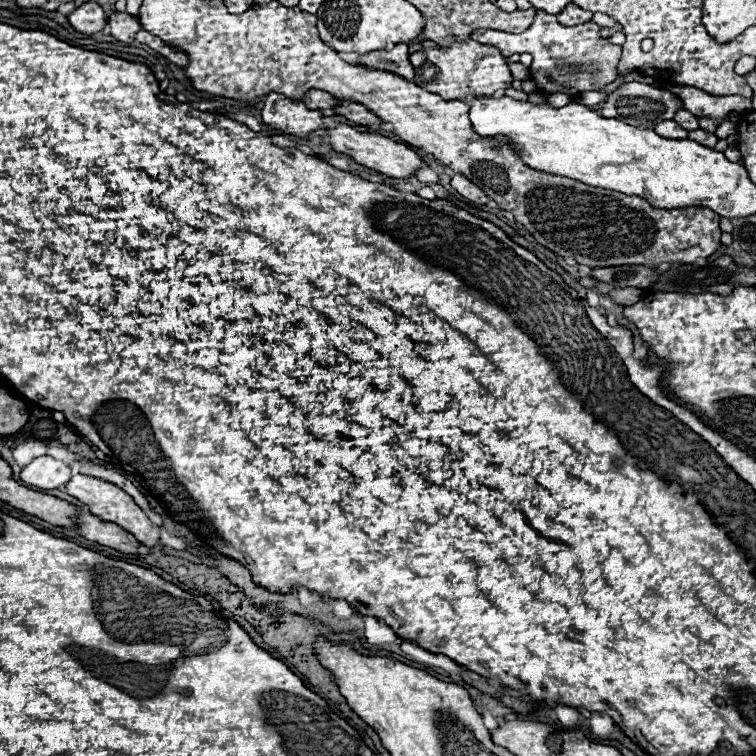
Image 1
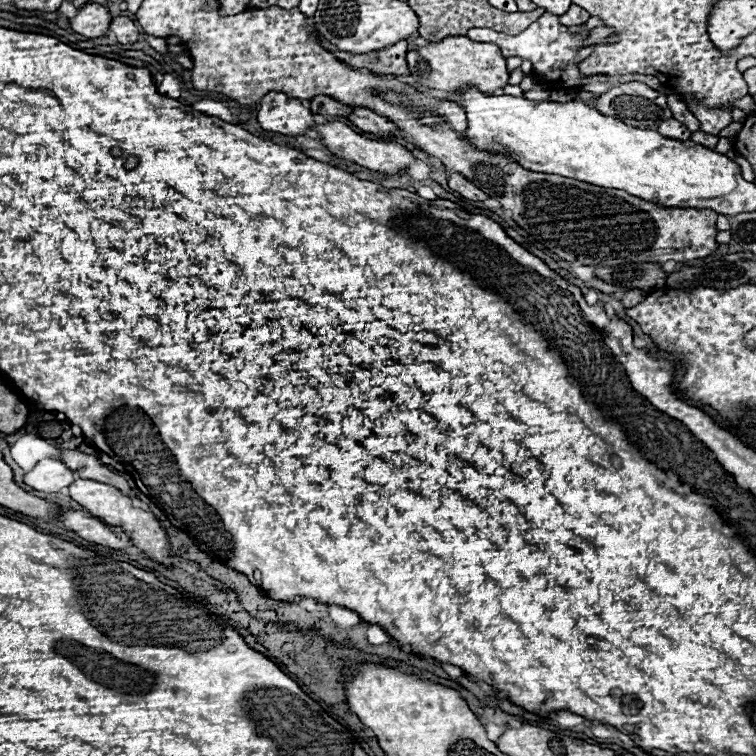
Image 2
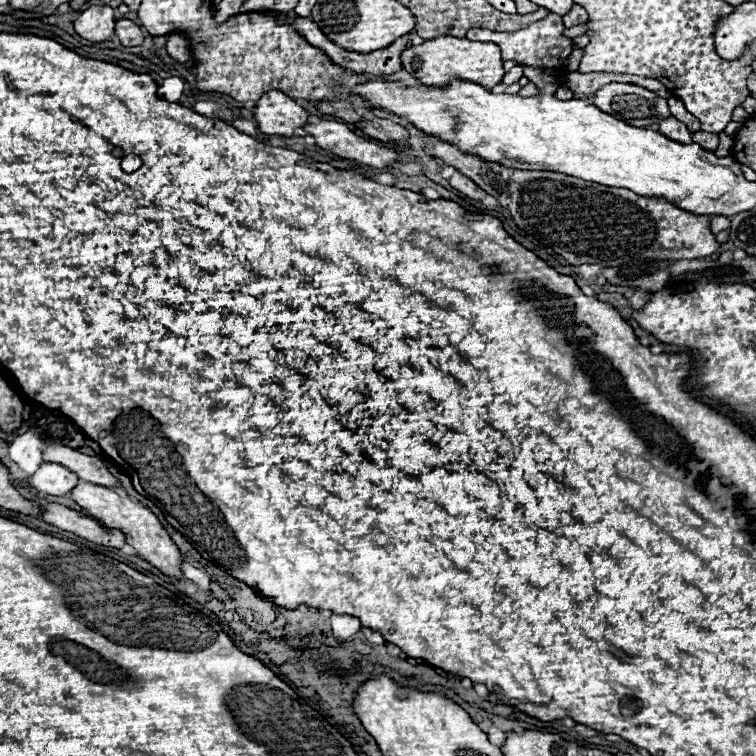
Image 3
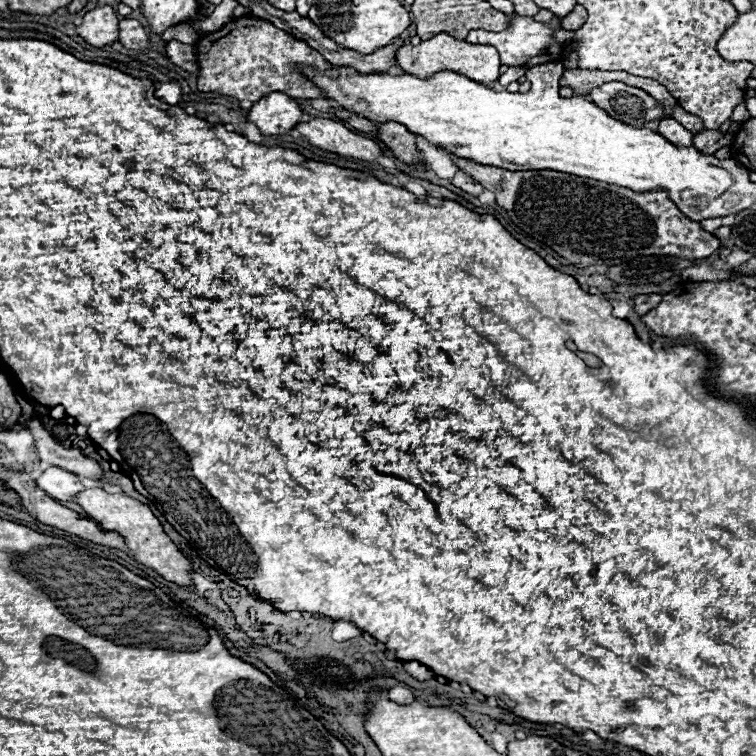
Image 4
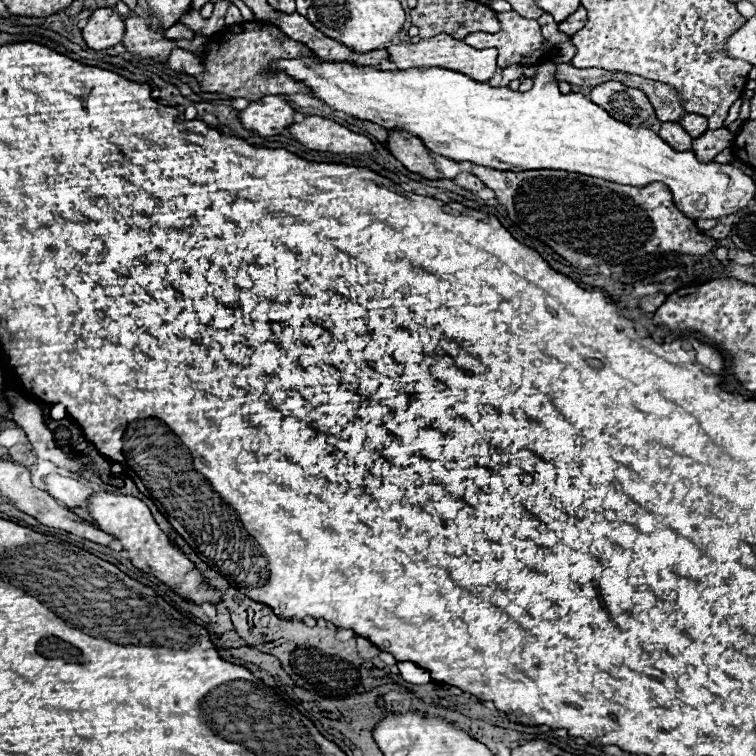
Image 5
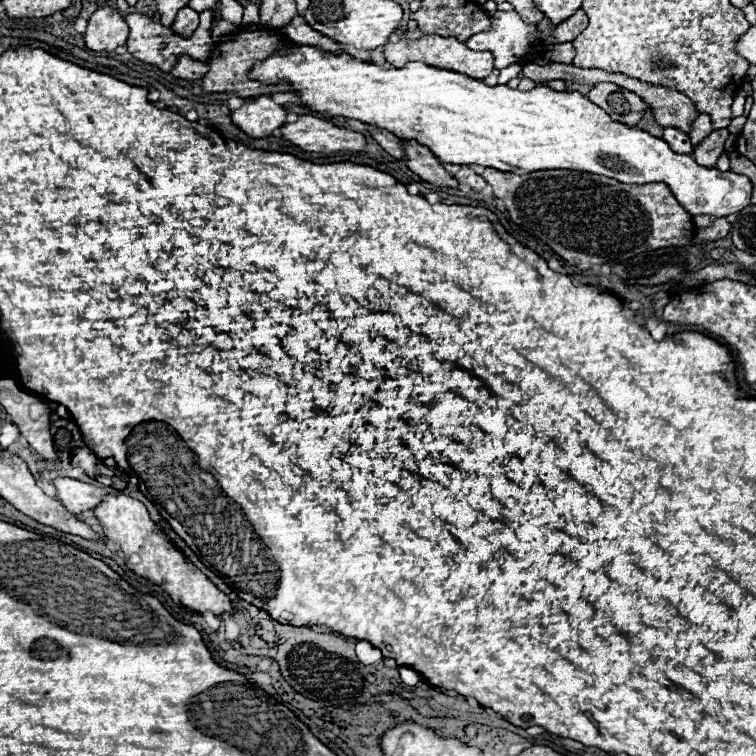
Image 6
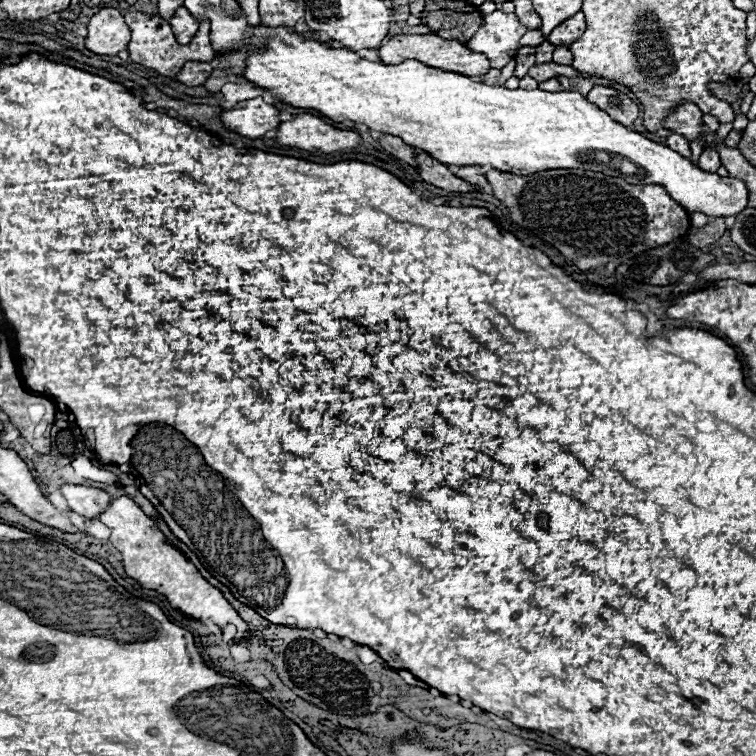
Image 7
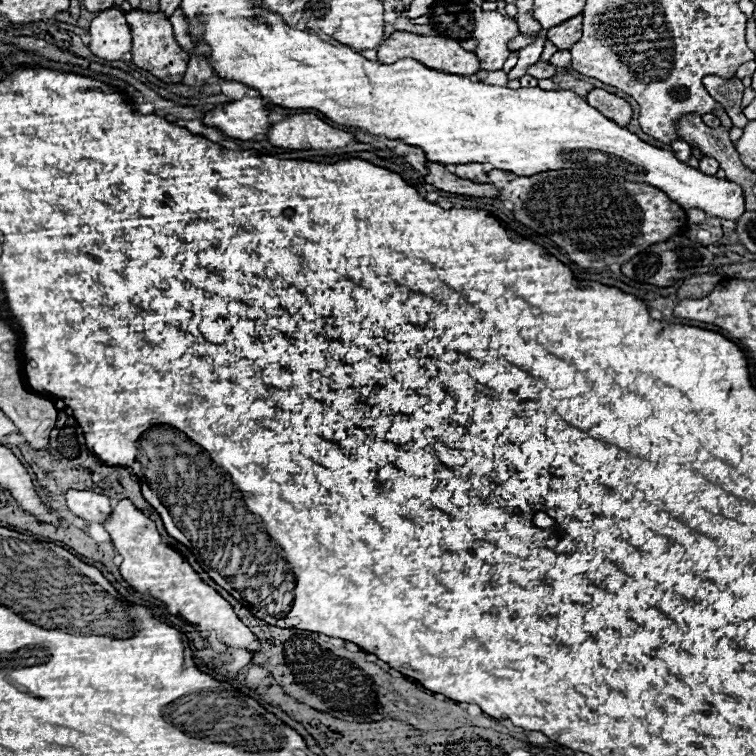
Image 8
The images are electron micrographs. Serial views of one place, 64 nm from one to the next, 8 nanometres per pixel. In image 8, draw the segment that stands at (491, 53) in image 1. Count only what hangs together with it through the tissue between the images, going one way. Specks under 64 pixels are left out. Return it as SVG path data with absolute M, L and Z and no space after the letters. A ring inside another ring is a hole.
M394 32L390 34L390 38L382 40L378 46L378 62L382 64L392 64L400 58L414 58L418 62L422 62L424 66L432 68L432 70L440 70L446 74L464 74L464 76L472 76L478 70L482 70L480 60L474 52L468 52L460 46L458 40L446 38L446 36L418 36L418 34L410 34L410 32Z

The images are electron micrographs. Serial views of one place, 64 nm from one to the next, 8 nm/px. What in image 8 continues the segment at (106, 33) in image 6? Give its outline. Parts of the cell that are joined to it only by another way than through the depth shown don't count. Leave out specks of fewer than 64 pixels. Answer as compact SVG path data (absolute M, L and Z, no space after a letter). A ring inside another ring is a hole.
M116 8L102 10L90 24L90 50L106 60L122 60L130 52L132 36L124 12Z

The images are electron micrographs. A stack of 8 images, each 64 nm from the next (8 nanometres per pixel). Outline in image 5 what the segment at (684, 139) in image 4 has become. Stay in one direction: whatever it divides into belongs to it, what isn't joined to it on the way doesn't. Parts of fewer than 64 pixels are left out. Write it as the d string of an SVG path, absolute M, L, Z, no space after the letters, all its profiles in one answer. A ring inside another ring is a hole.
M662 122L658 134L674 150L690 150L690 146L692 146L692 136L680 124L676 124L676 122Z

